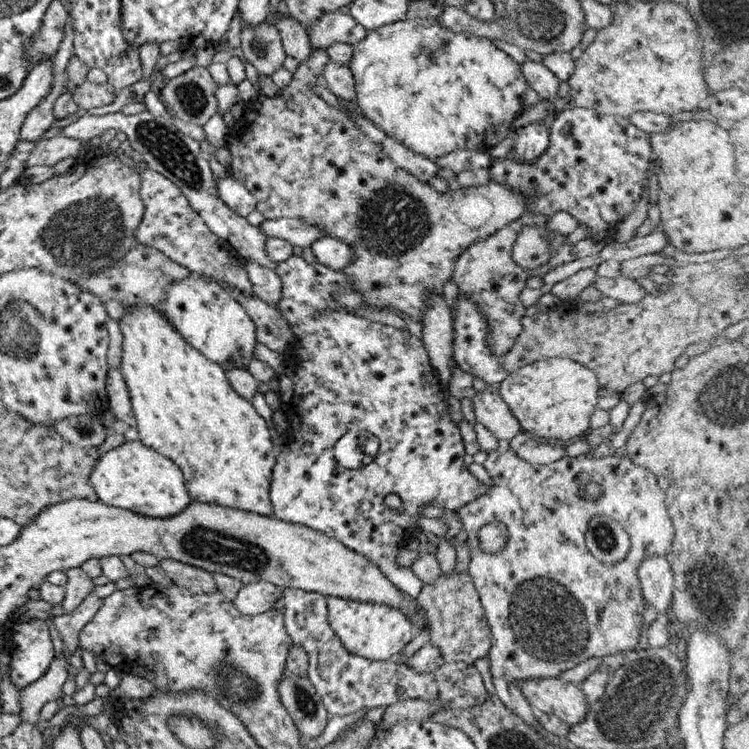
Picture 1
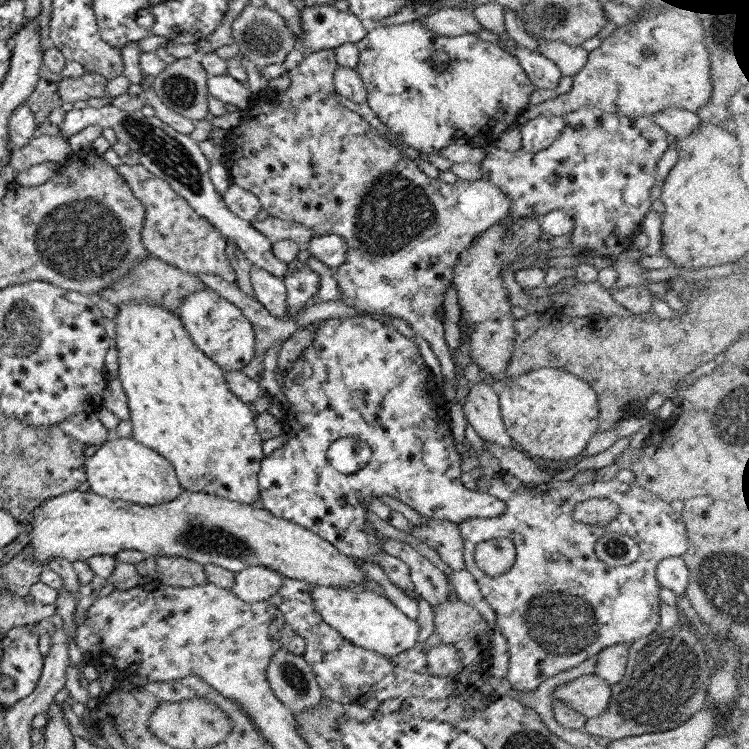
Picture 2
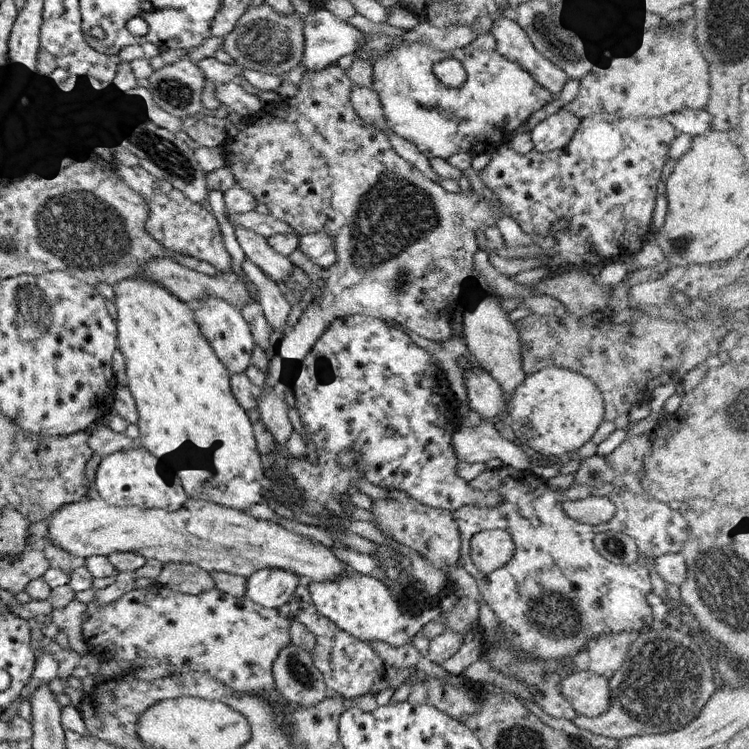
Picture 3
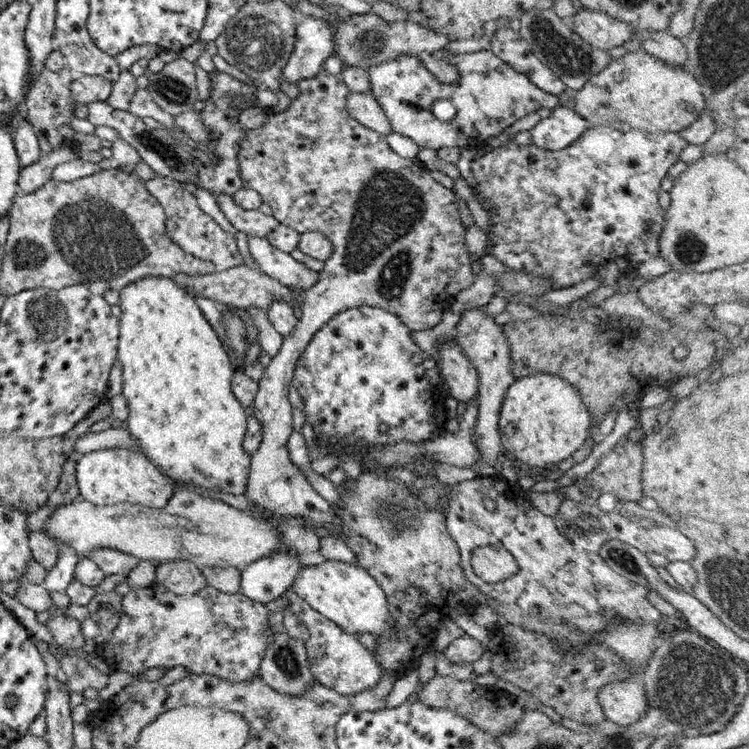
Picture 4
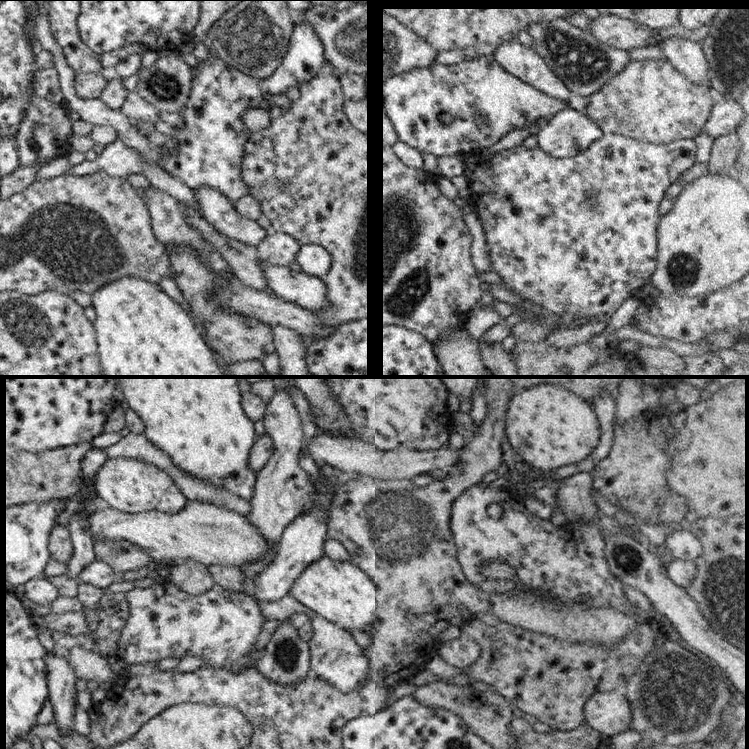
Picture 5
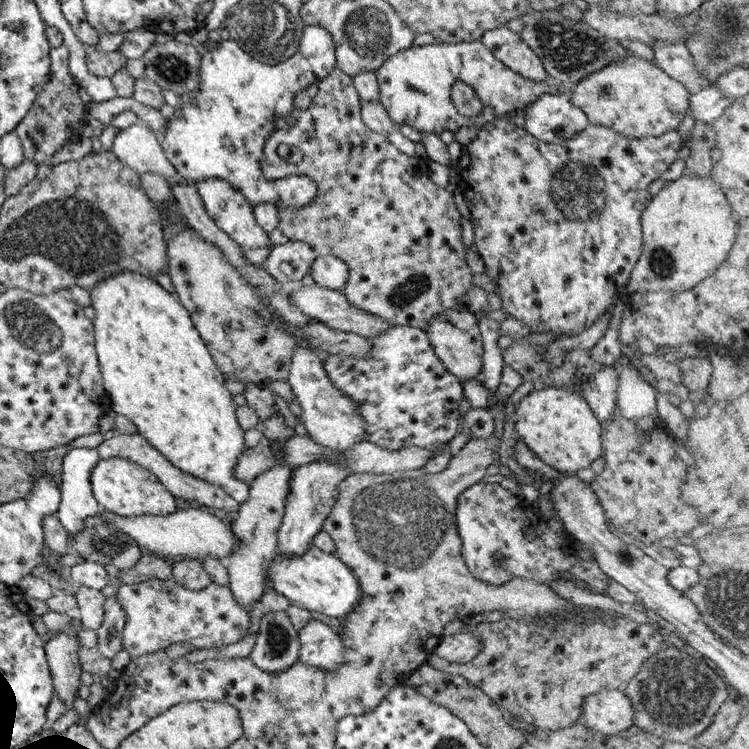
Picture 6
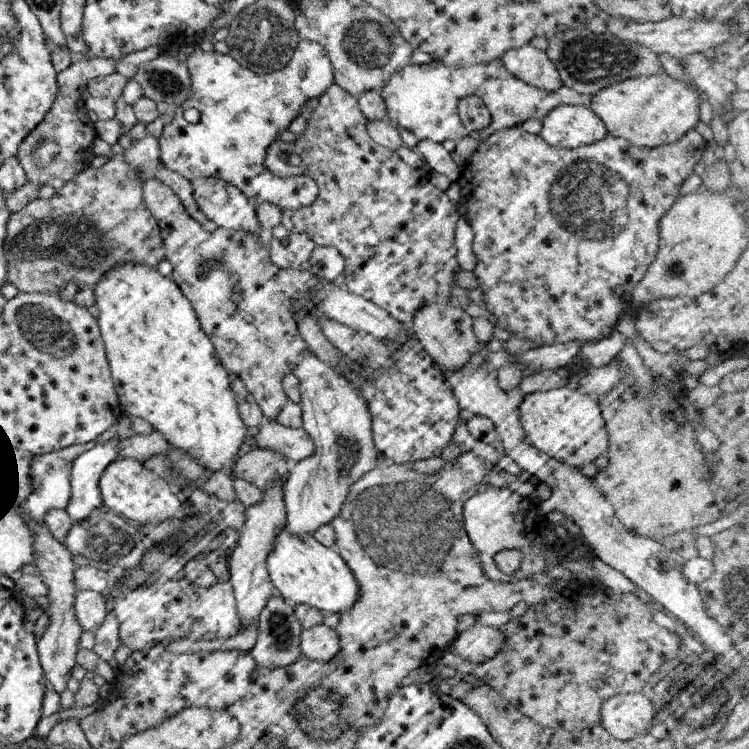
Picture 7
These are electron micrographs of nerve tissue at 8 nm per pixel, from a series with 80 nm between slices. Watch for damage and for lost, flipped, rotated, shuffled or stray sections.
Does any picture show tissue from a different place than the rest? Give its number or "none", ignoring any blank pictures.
none

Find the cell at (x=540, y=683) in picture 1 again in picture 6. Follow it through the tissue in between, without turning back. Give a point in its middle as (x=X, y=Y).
(x=609, y=712)

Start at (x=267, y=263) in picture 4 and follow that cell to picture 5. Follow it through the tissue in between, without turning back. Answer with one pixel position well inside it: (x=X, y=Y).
(x=300, y=288)

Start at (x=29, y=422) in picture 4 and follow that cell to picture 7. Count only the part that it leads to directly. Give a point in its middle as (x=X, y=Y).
(x=45, y=385)

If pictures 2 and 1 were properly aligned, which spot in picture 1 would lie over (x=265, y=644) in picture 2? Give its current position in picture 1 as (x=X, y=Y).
(x=272, y=657)

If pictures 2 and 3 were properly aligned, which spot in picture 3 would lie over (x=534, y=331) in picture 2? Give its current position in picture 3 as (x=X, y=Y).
(x=540, y=327)

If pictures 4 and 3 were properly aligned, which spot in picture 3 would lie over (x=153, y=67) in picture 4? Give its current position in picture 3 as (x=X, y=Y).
(x=150, y=67)

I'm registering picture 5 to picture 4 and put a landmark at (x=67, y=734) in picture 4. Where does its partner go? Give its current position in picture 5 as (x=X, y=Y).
(x=68, y=723)

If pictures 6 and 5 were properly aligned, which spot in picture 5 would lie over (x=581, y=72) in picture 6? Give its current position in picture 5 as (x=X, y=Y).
(x=603, y=88)

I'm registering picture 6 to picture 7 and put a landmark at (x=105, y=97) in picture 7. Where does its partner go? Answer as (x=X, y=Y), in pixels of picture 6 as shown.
(x=105, y=77)

